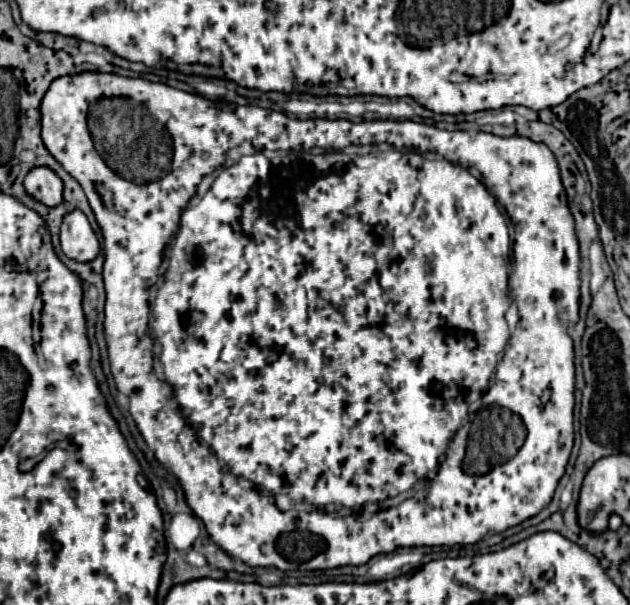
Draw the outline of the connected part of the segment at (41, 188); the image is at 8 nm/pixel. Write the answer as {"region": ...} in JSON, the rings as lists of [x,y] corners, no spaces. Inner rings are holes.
{"region":[[[36,166],[26,174],[24,180],[26,192],[36,198],[38,202],[46,206],[58,206],[62,202],[62,188],[64,182],[60,182],[60,176],[50,170],[48,166]]]}

